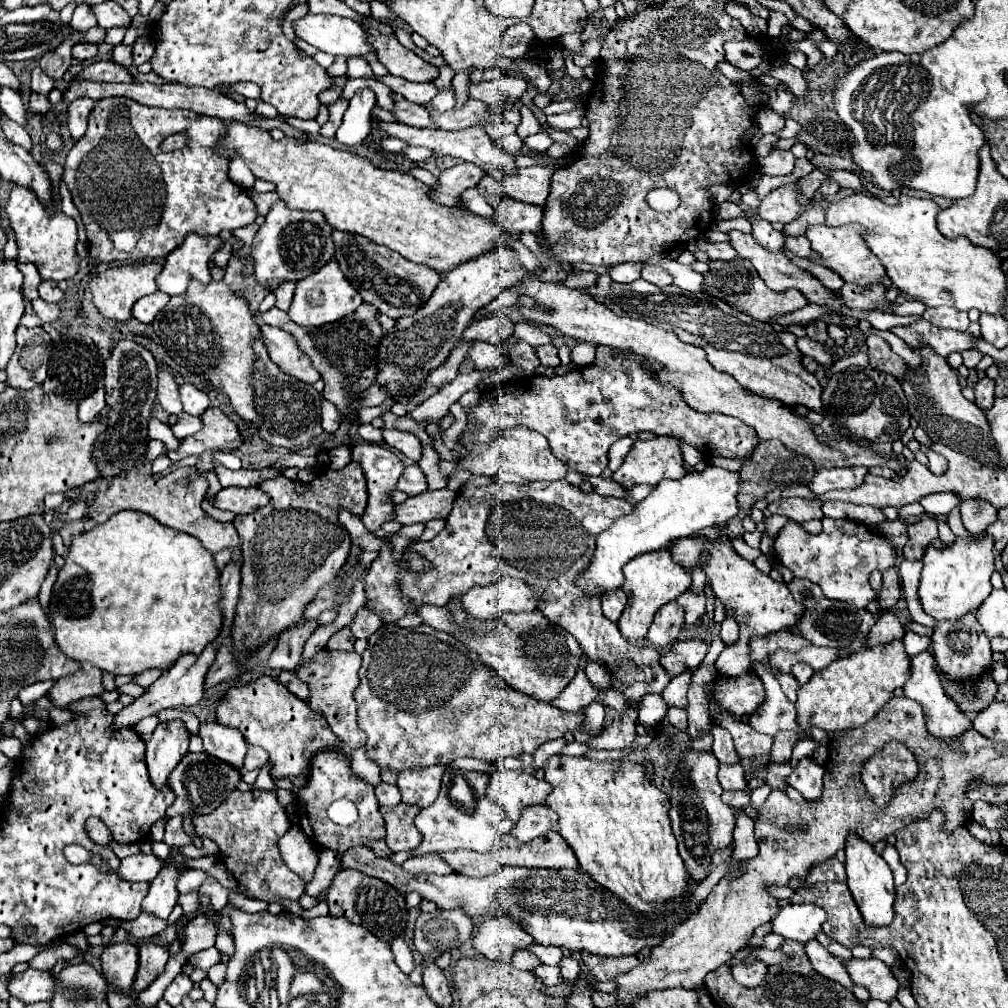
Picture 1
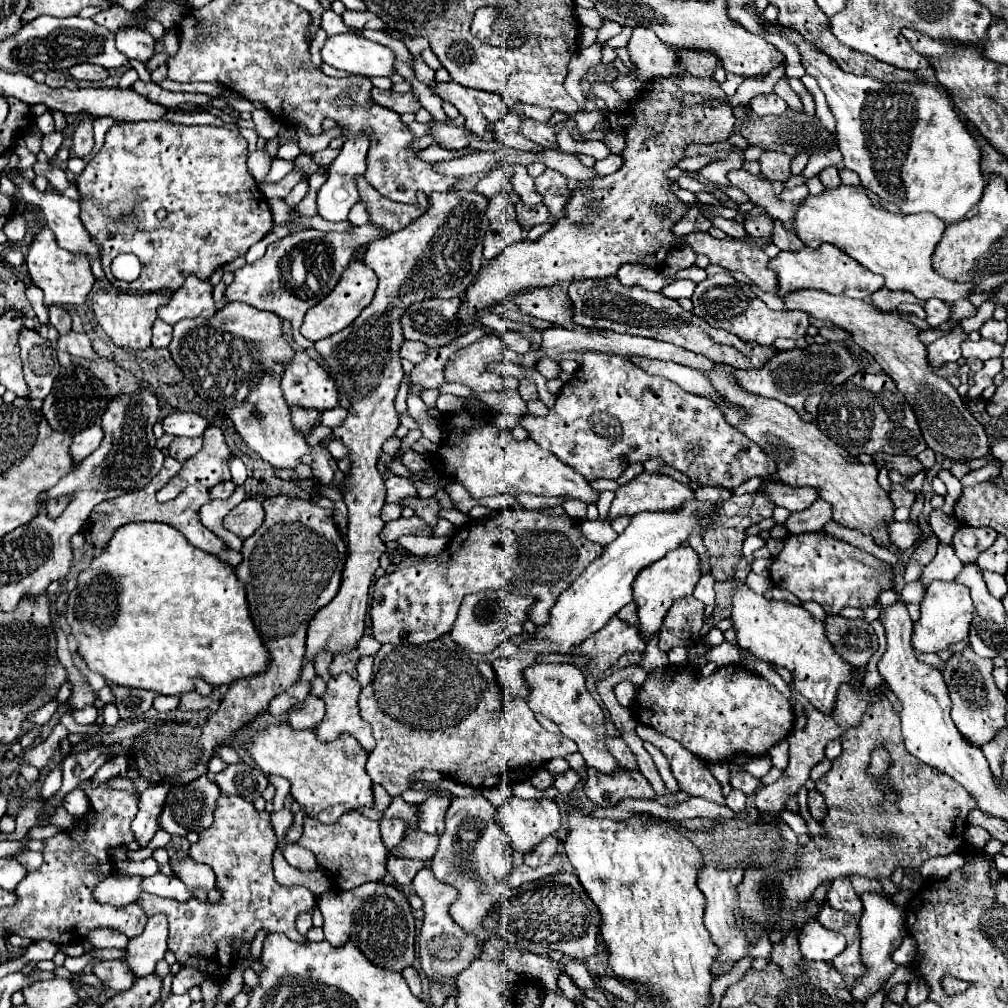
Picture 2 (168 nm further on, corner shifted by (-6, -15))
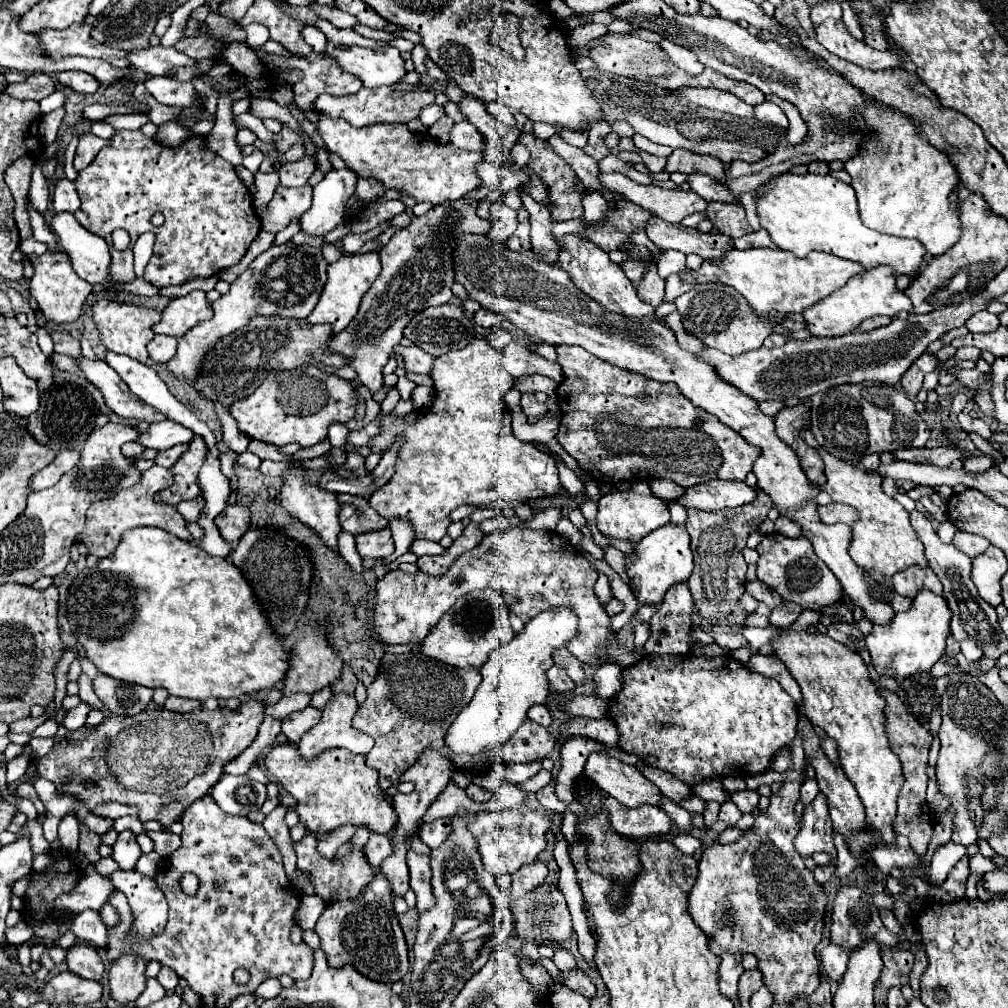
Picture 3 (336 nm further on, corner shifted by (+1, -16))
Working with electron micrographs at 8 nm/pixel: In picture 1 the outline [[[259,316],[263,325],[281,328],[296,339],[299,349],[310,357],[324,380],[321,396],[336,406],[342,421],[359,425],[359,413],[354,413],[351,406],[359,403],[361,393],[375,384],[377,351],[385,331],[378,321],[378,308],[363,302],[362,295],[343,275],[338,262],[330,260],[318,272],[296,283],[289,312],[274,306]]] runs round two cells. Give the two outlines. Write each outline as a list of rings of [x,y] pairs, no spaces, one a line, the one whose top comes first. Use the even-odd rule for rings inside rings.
[[[333,259],[315,274],[296,283],[291,308],[287,313],[290,320],[299,326],[322,327],[353,314],[362,301],[362,295],[346,279],[338,262]]]
[[[362,301],[353,314],[322,327],[299,326],[290,320],[288,313],[276,306],[259,316],[263,325],[281,328],[296,339],[299,349],[310,357],[314,368],[324,380],[325,387],[321,396],[336,406],[342,415],[342,421],[350,422],[351,426],[359,425],[359,413],[354,413],[351,406],[359,403],[361,393],[375,384],[378,372],[377,351],[385,335],[384,328],[378,321],[378,308]]]

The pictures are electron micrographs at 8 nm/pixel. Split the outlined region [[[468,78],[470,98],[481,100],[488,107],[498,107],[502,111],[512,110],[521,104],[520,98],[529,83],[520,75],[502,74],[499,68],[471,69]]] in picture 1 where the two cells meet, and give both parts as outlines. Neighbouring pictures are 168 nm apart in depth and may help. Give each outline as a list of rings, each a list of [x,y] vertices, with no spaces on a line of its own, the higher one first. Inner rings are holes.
[[[491,68],[490,70],[471,69],[470,76],[468,76],[469,83],[480,83],[484,81],[493,81],[502,75],[499,68]]]
[[[503,73],[493,81],[469,83],[469,97],[481,100],[488,107],[498,107],[502,111],[512,110],[520,105],[520,98],[528,88],[527,79],[520,75]]]

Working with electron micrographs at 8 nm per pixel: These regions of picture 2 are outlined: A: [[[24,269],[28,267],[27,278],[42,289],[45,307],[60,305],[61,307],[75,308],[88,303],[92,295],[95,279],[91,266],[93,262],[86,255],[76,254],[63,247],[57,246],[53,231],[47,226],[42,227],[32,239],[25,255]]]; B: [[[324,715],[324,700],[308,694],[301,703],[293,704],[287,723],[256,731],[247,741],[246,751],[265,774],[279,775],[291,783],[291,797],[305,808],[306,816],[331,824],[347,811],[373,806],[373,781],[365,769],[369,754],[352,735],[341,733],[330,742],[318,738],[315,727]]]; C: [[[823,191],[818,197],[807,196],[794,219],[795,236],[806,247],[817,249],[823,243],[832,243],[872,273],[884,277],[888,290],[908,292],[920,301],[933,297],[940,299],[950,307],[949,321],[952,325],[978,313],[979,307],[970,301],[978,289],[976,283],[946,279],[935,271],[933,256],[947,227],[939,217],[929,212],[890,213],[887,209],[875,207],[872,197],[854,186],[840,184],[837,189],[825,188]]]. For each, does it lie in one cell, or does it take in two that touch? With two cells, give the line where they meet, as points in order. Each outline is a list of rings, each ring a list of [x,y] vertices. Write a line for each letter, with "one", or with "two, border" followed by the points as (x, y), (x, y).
A: one
B: two, border (287, 721), (293, 728), (314, 729)
C: one

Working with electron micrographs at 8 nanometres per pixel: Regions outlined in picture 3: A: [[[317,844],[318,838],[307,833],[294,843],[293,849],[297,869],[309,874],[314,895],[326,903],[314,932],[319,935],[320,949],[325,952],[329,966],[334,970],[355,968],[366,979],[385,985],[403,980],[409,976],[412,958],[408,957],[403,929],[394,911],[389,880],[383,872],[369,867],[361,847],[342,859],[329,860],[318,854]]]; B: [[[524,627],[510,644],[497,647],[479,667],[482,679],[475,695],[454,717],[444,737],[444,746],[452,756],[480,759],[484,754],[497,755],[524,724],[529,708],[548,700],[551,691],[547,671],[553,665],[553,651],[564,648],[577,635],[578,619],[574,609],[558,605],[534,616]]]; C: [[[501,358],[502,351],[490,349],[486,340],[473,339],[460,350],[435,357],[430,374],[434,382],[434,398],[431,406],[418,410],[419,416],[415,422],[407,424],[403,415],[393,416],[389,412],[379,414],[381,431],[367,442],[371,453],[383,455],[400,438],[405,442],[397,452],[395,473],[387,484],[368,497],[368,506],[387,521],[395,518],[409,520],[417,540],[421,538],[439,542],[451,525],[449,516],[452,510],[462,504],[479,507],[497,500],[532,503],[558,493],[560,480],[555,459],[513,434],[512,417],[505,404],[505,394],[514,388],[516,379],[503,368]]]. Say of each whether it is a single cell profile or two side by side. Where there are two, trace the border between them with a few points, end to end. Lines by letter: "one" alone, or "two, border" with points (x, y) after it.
A: two, border (376, 871), (355, 897), (326, 905)
B: one
C: one

